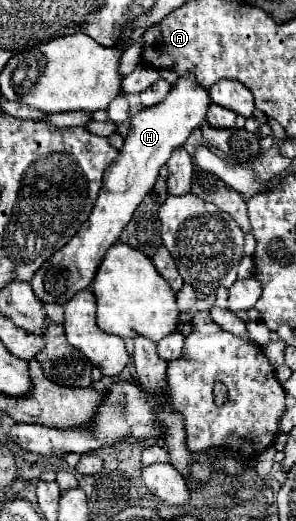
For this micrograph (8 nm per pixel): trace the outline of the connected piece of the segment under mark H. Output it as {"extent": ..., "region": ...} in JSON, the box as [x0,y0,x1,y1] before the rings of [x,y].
{"extent":[31,73,209,303],"region":[[[187,73],[177,79],[165,101],[161,101],[159,105],[143,107],[133,115],[125,143],[117,159],[103,175],[103,185],[89,219],[79,227],[79,231],[65,247],[61,247],[47,263],[43,263],[43,267],[39,267],[39,271],[31,279],[31,287],[41,301],[65,303],[67,299],[71,299],[71,295],[91,285],[95,267],[99,267],[103,255],[107,253],[107,247],[111,247],[111,243],[119,239],[137,205],[153,189],[159,177],[159,169],[167,163],[171,153],[187,141],[193,129],[203,125],[209,105],[209,91],[195,79],[193,73]]]}

